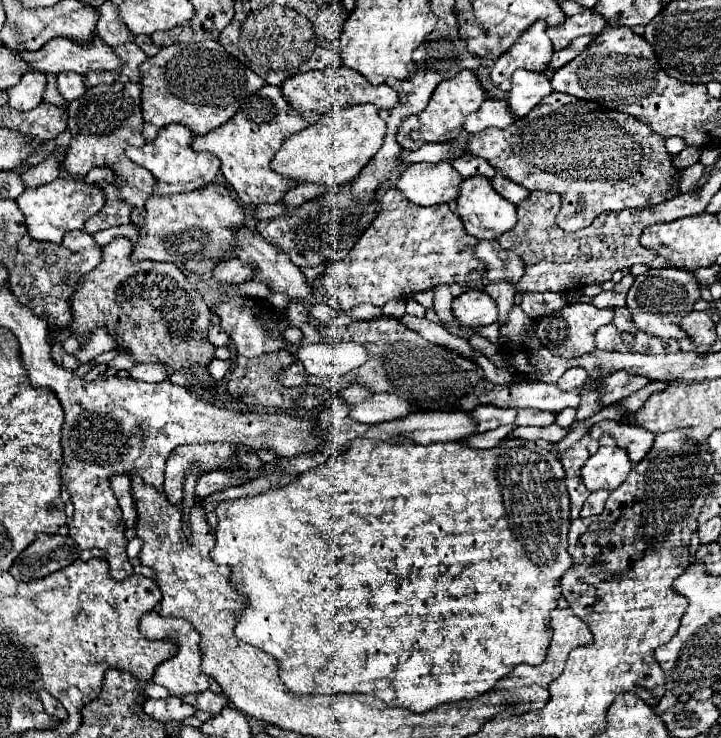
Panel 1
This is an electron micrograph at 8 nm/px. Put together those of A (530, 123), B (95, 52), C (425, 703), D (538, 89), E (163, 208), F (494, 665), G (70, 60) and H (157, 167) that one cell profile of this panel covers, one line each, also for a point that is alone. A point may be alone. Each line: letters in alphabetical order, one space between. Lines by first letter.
A
B G
C F
D
E
H

